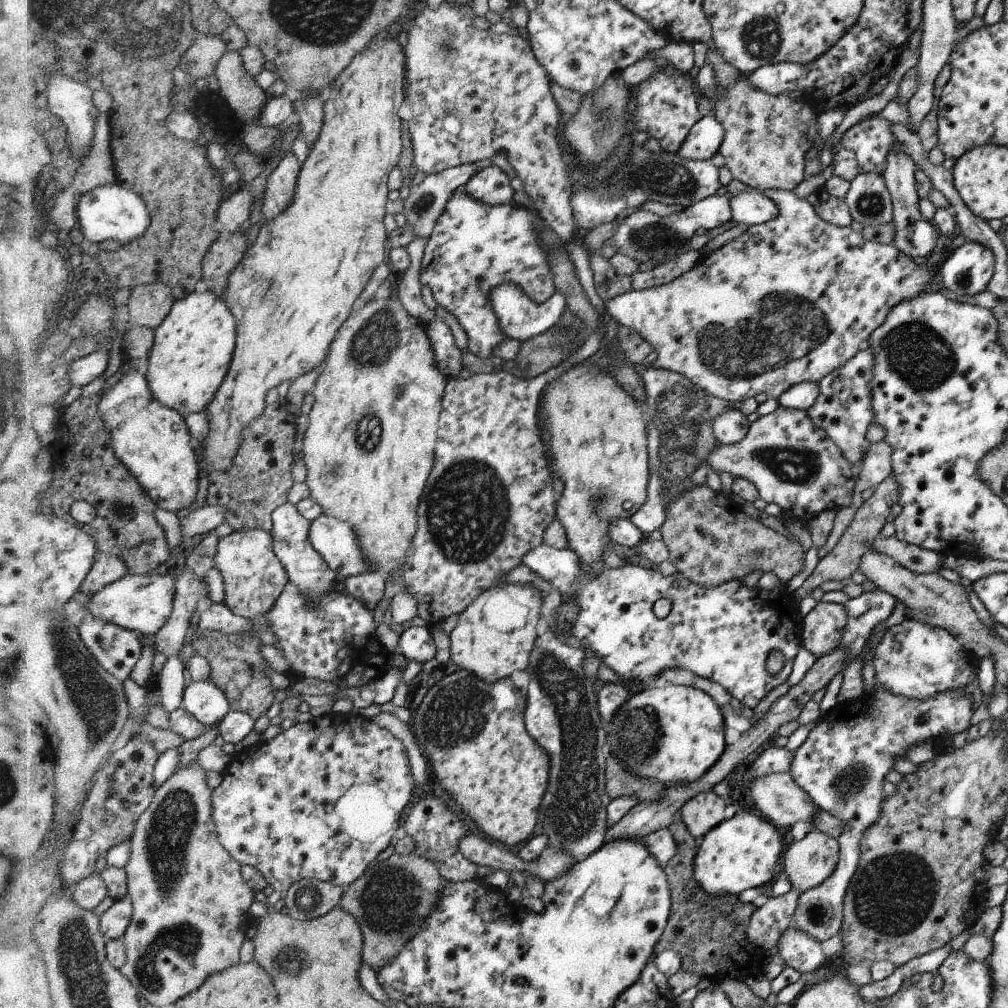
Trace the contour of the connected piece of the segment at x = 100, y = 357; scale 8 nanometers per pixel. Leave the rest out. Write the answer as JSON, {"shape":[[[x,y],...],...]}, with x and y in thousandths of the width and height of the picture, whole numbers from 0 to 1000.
{"shape":[[[100,346],[84,355],[75,357],[68,362],[69,381],[71,384],[87,383],[95,375],[99,375],[107,365],[109,365],[109,347]]]}

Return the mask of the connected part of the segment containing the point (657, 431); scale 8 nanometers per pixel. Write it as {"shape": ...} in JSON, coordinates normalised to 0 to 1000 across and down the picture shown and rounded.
{"shape":[[[642,366],[636,372],[640,380],[642,399],[641,423],[644,424],[645,478],[644,496],[624,516],[637,531],[644,533],[650,526],[664,519],[663,505],[668,498],[685,484],[699,480],[704,466],[704,450],[711,441],[707,420],[722,405],[730,405],[738,411],[748,410],[753,403],[748,395],[738,399],[724,399],[700,391],[690,381],[673,369],[662,366]]]}

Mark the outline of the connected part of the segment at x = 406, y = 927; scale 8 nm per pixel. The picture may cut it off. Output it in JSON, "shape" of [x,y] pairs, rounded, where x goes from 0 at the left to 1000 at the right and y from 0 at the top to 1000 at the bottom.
{"shape":[[[389,847],[387,851],[367,859],[358,871],[343,879],[342,890],[339,891],[339,900],[342,905],[349,907],[359,921],[362,928],[362,954],[373,966],[381,961],[390,950],[403,940],[406,935],[415,927],[419,915],[427,906],[434,902],[435,895],[441,883],[441,874],[438,872],[437,860],[421,849]]]}

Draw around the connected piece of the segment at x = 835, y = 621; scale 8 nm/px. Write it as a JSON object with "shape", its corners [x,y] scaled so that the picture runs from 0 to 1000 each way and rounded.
{"shape":[[[812,597],[798,612],[796,642],[810,653],[826,648],[838,630],[842,609],[834,598]]]}

